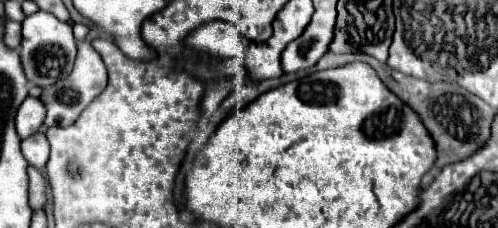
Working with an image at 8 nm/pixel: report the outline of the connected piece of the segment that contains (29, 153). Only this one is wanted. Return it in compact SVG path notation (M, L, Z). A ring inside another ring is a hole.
M35 133L27 139L21 141L21 151L25 155L25 159L29 161L31 167L37 167L39 171L45 169L47 161L49 161L49 143L47 137L41 133Z

